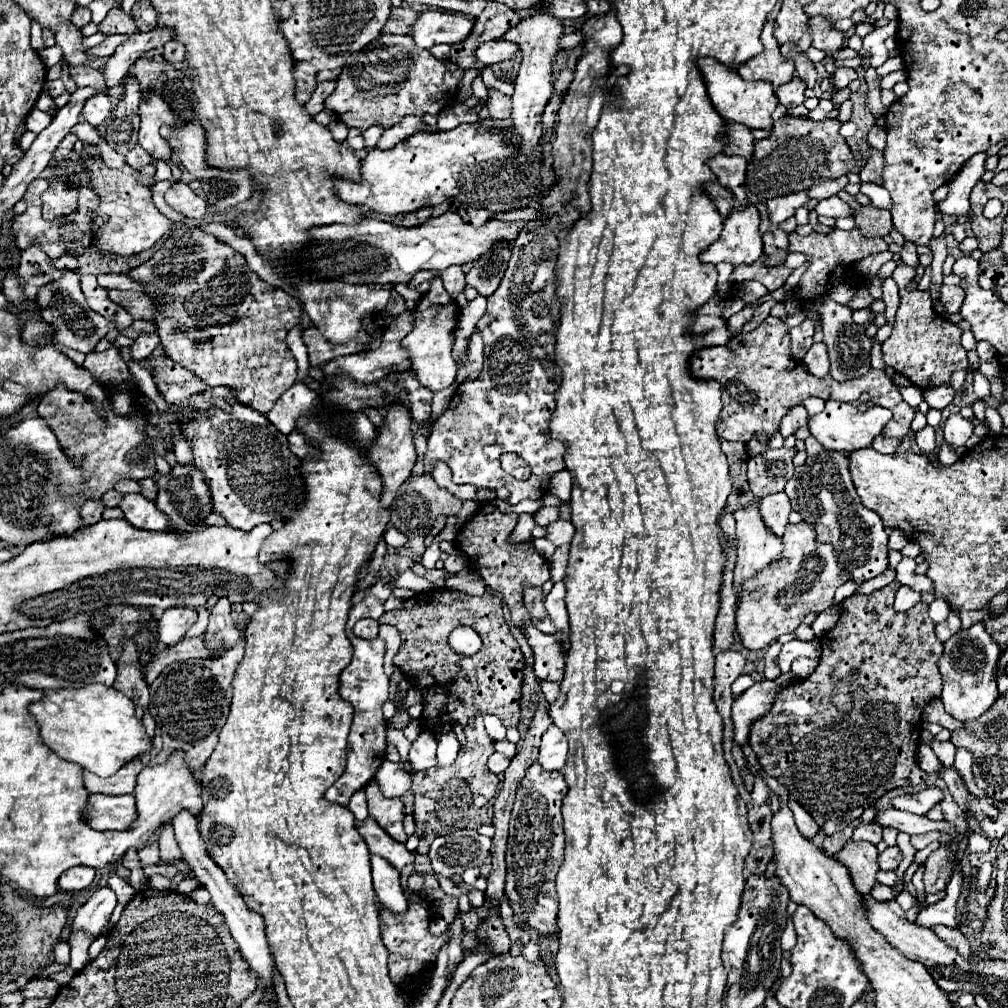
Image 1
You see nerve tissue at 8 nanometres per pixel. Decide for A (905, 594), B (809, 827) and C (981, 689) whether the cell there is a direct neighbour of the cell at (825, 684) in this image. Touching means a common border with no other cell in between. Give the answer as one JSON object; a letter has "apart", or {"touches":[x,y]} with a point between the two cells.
{"A":{"touches":[905,611]},"B":{"touches":[806,811]},"C":{"touches":[939,671]}}

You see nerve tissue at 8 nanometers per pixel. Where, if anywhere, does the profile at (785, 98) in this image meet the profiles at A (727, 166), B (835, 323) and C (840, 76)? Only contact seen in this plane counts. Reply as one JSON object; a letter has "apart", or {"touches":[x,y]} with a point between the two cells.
{"A":"apart","B":"apart","C":"apart"}

